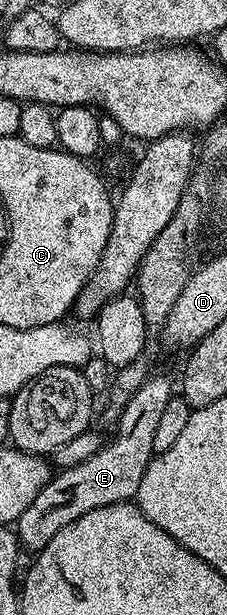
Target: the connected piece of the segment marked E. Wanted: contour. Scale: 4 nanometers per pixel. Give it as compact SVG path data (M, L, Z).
M152 375L147 382L121 407L123 413L119 417L119 426L115 429L115 438L108 440L85 463L77 463L77 467L58 470L50 483L41 487L41 495L21 511L17 522L19 544L31 555L38 555L41 550L65 527L69 527L81 515L89 511L97 511L97 507L109 507L122 501L131 501L137 487L141 487L141 479L149 467L153 451L153 434L157 431L165 403L173 396L171 381L167 377Z

